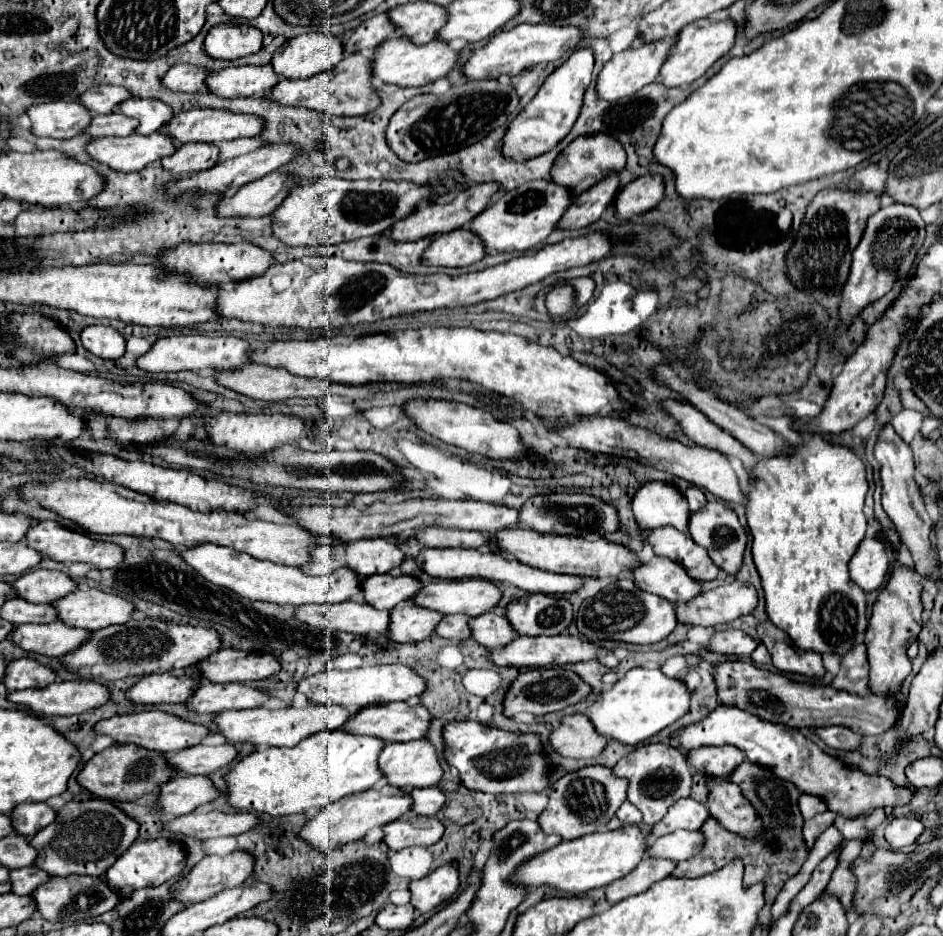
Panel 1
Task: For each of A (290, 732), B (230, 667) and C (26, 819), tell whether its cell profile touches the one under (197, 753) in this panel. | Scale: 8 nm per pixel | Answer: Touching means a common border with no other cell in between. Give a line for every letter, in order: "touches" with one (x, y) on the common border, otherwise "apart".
A: touches (228, 740)
B: apart
C: apart

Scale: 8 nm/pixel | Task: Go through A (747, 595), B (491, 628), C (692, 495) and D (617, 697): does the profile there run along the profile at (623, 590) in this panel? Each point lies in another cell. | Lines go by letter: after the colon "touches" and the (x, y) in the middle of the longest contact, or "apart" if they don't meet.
A: touches (675, 614)
B: apart
C: apart
D: apart

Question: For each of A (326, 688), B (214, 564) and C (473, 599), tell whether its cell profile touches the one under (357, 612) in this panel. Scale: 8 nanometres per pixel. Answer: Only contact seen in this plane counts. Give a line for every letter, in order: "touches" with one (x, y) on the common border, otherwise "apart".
A: apart
B: touches (328, 602)
C: apart

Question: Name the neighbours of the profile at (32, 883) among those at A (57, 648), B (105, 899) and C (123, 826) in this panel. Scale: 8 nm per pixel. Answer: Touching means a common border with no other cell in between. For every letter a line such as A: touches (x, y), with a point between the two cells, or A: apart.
A: apart
B: touches (40, 885)
C: touches (42, 869)

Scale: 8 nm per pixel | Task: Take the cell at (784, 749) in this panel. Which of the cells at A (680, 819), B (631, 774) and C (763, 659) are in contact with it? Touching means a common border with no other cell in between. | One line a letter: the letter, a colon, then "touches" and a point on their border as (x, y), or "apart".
A: apart
B: touches (672, 747)
C: apart

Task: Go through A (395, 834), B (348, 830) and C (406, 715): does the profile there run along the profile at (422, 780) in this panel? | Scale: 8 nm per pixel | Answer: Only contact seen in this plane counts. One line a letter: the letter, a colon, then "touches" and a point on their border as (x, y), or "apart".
A: apart
B: touches (397, 787)
C: touches (405, 741)

